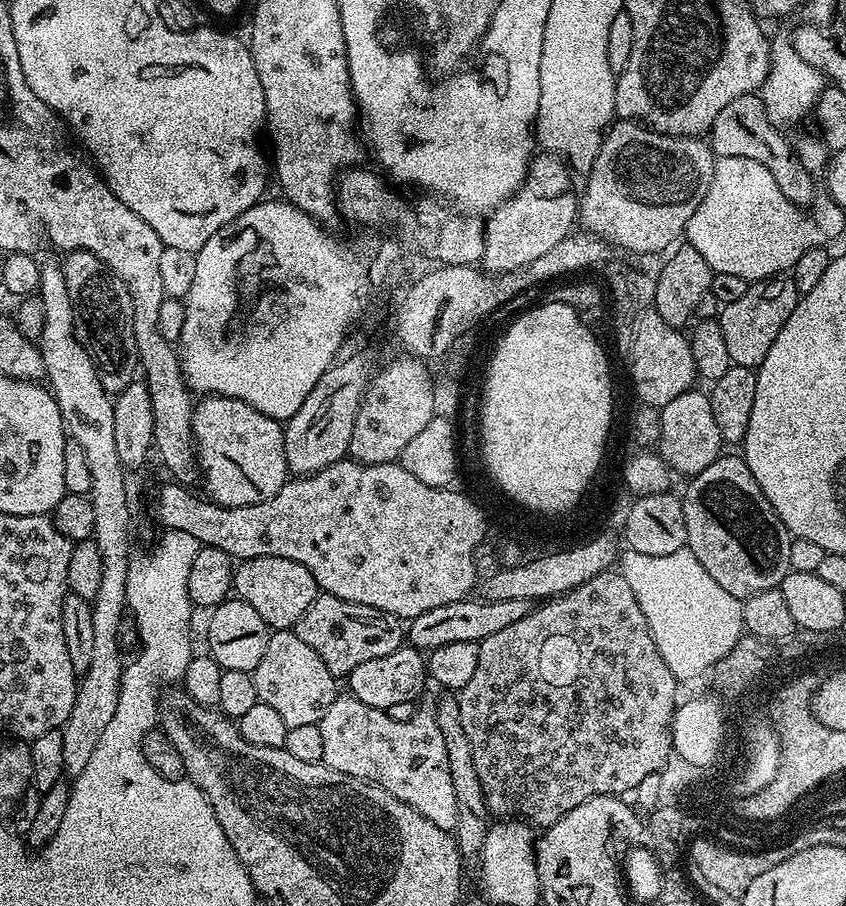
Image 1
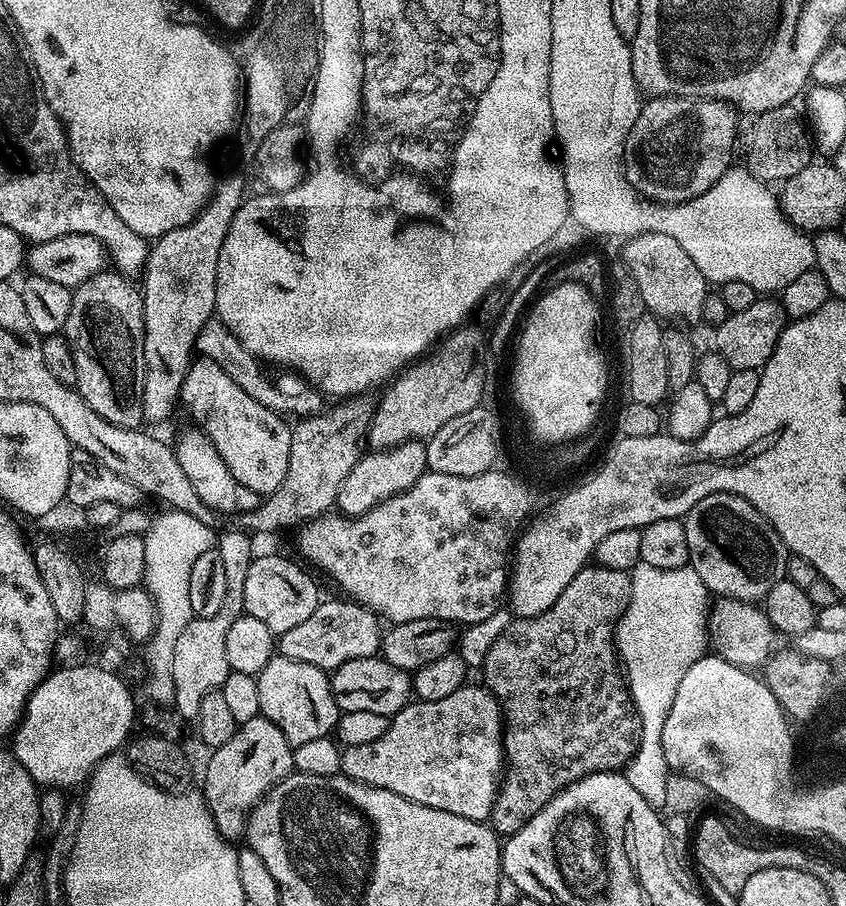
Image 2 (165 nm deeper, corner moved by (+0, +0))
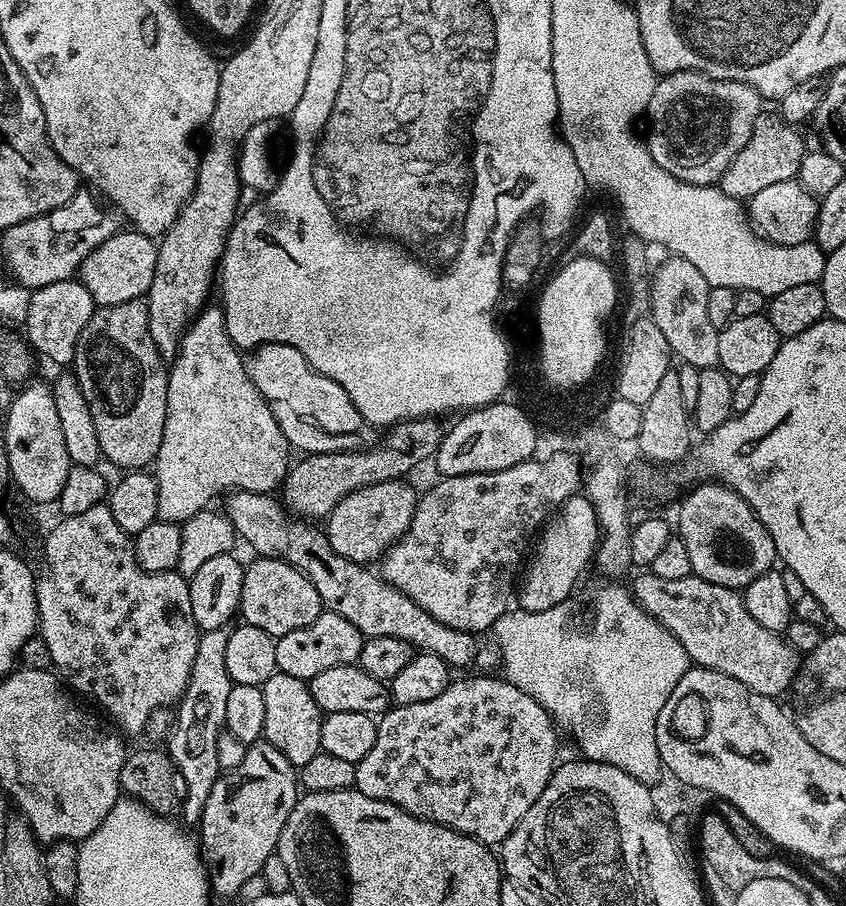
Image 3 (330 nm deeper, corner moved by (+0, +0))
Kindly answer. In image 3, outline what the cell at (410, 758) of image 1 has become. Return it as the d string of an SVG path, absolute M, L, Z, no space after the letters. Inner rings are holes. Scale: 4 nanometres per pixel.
M496 676L453 679L438 698L430 702L401 704L383 713L377 723L377 738L370 752L355 763L357 792L397 804L404 812L465 832L489 846L499 846L538 802L542 790L558 767L556 732L547 710L530 694L509 680Z

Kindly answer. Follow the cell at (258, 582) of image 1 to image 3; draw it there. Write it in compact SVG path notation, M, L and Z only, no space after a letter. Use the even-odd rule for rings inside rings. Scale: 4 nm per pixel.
M263 558L253 561L245 567L242 578L239 615L243 623L258 626L258 630L266 630L266 634L275 638L290 634L290 630L302 630L302 626L310 626L310 622L320 616L322 605L318 590L314 590L311 582L294 565Z

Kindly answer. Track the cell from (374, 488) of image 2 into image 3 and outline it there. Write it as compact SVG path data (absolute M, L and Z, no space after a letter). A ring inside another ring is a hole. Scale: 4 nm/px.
M403 479L378 482L354 494L348 494L342 498L342 502L338 502L338 506L334 506L334 510L326 517L326 535L330 546L334 546L342 558L355 564L371 565L404 537L414 518L418 499L418 492L404 483L408 482Z

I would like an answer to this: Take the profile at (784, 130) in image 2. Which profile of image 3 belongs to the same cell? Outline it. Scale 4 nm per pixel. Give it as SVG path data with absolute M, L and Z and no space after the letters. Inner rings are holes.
M765 111L754 122L754 130L746 146L738 150L738 158L730 162L730 166L724 171L724 177L718 182L718 187L735 200L747 202L766 187L797 179L806 149L803 135L796 131L793 125L788 124L775 111Z

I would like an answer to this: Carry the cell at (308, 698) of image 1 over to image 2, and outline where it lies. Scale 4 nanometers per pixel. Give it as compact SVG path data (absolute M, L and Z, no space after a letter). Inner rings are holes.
M273 654L256 681L260 715L274 722L289 744L295 746L310 742L313 738L322 738L337 727L342 713L334 702L329 673L323 672L318 666L310 666L310 662L294 662L294 658Z

